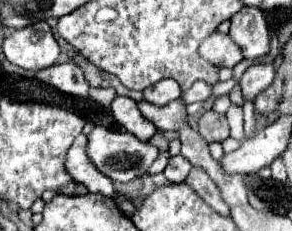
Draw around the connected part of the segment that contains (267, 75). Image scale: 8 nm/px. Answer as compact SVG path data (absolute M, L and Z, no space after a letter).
M255 64L247 68L239 81L243 97L253 102L256 96L273 82L273 78L275 70L271 64Z

